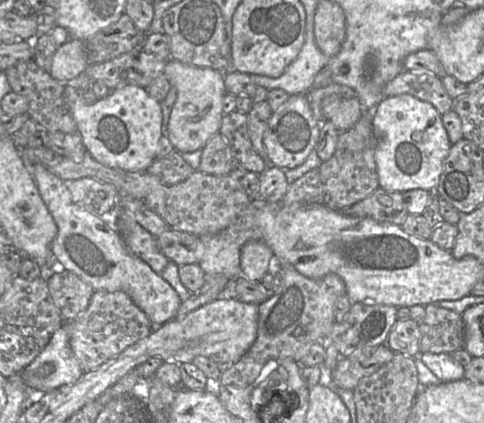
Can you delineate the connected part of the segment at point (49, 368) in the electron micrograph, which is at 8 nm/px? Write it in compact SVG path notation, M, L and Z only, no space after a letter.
M63 324L20 375L29 389L47 393L77 382L84 373L70 347L67 327Z

